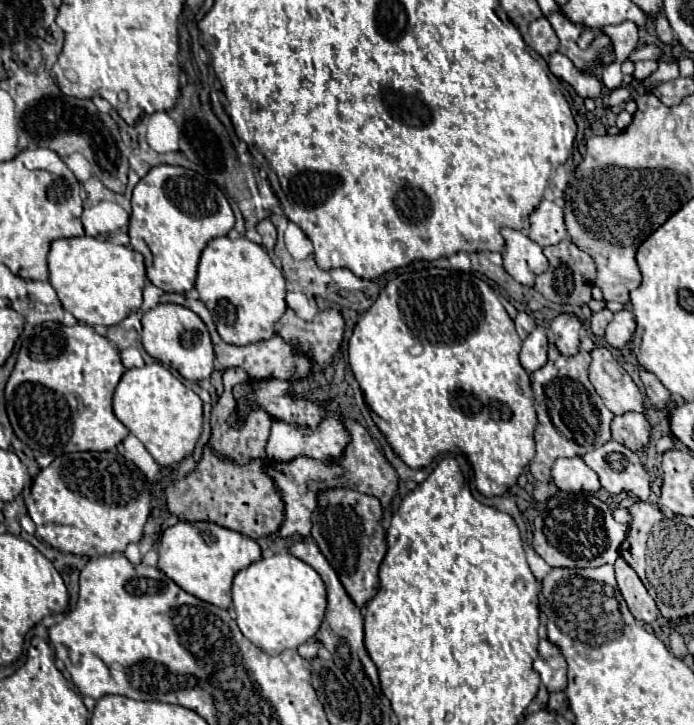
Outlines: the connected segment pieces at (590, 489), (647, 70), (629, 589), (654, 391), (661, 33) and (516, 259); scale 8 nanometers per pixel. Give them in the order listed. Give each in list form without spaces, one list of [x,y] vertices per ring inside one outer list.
[[[580,457],[556,459],[552,465],[552,479],[560,491],[596,493],[600,489],[598,475]]]
[[[636,61],[634,63],[634,79],[636,81],[642,81],[646,79],[654,69],[656,69],[656,61]]]
[[[622,557],[616,559],[614,569],[616,569],[618,589],[620,589],[622,597],[624,597],[630,613],[640,623],[652,623],[658,617],[658,609],[656,609],[654,599],[650,597],[650,593],[642,585],[640,577],[636,575],[636,571],[630,565],[626,565],[626,561],[622,561]]]
[[[640,369],[640,379],[642,379],[644,387],[646,387],[646,395],[652,401],[652,405],[656,405],[658,409],[668,407],[670,391],[660,383],[660,379],[654,373],[646,371],[646,369]]]
[[[660,13],[658,19],[656,19],[656,35],[658,35],[658,39],[660,39],[662,43],[666,43],[666,45],[672,45],[672,43],[674,43],[674,35],[672,35],[670,23],[668,23],[668,19],[666,19],[664,13]]]
[[[502,227],[502,237],[506,241],[504,269],[522,285],[532,287],[534,279],[548,269],[548,259],[542,253],[542,247],[528,239],[522,231]]]

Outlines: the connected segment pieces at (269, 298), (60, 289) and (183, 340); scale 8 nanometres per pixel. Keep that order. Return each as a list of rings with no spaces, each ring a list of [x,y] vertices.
[[[216,237],[206,245],[200,257],[200,265],[198,265],[196,291],[200,299],[206,303],[208,311],[212,313],[214,325],[222,341],[232,343],[232,345],[250,345],[250,343],[274,337],[276,335],[274,323],[286,311],[286,281],[282,277],[282,271],[270,261],[262,245],[256,245],[248,241],[246,237],[240,237],[236,241],[228,237]]]
[[[72,237],[56,239],[48,253],[50,285],[58,293],[58,299],[66,311],[70,311],[80,323],[86,325],[116,325],[126,319],[130,313],[136,313],[142,307],[142,289],[146,285],[146,265],[144,257],[124,245],[114,245],[110,241],[96,241],[94,237]]]
[[[160,303],[142,315],[142,327],[142,345],[150,357],[174,367],[184,379],[210,379],[216,369],[216,353],[208,327],[194,311],[174,303]]]

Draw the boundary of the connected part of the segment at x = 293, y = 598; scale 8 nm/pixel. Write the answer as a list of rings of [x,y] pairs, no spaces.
[[[271,545],[263,551],[260,561],[238,571],[231,595],[242,635],[268,655],[296,649],[312,639],[326,611],[326,587],[320,575],[290,553],[271,553]]]

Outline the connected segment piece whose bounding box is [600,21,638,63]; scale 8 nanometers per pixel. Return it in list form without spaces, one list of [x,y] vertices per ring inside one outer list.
[[[626,21],[622,25],[612,25],[612,27],[600,29],[600,31],[604,31],[612,39],[614,53],[620,63],[624,63],[628,59],[628,55],[638,47],[638,27],[630,21]]]

